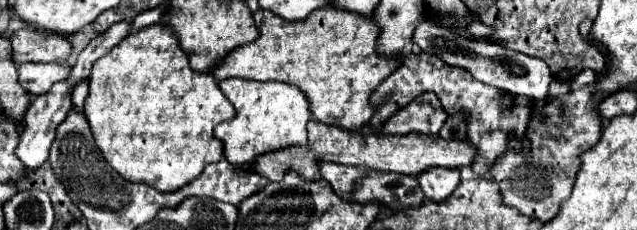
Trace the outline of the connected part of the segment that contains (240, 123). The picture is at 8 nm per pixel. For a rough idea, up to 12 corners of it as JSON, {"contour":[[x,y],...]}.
{"contour":[[218,83],[236,117],[216,125],[224,157],[308,143],[308,99],[294,85]]}

